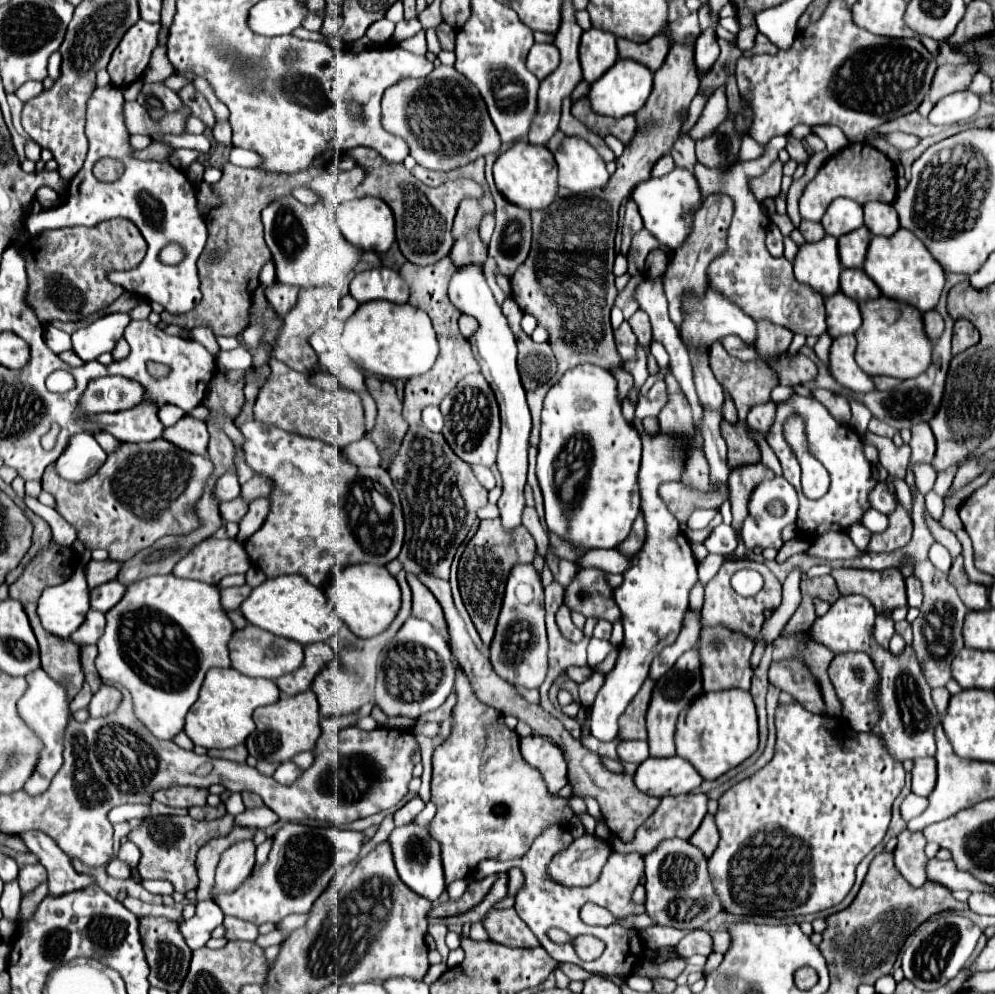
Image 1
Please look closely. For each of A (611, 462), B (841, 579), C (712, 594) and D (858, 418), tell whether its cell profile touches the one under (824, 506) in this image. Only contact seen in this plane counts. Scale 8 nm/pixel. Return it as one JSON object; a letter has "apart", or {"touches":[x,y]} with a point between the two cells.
{"A":"apart","B":"apart","C":"apart","D":{"touches":[854,430]}}

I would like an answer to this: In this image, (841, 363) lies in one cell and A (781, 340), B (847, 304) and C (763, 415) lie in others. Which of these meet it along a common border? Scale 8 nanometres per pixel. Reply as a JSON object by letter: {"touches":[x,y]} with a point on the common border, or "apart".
{"A":"apart","B":{"touches":[843,334]},"C":"apart"}

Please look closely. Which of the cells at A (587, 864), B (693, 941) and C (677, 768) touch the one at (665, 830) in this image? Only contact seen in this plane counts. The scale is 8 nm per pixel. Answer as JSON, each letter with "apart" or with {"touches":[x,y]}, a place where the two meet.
{"A":{"touches":[612,846]},"B":"apart","C":{"touches":[678,794]}}

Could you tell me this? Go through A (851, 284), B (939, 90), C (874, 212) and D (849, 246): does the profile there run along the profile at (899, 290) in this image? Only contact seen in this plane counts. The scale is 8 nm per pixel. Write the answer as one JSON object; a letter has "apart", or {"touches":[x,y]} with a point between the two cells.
{"A":{"touches":[872,280]},"B":"apart","C":{"touches":[885,235]},"D":{"touches":[866,252]}}

